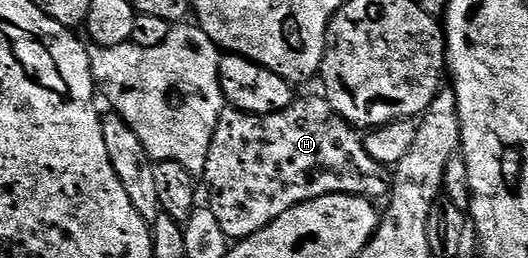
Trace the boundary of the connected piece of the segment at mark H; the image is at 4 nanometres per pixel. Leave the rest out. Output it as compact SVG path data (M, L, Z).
M317 96L317 98L297 97L285 110L276 110L272 114L248 114L245 111L226 108L220 113L220 119L216 125L216 130L212 134L212 143L208 149L208 160L204 165L202 177L208 181L208 202L212 205L212 218L220 225L220 230L231 240L249 238L253 232L261 226L272 221L275 215L292 206L297 206L300 202L307 202L309 198L321 198L327 194L359 194L361 196L377 196L389 189L389 179L384 179L385 167L372 158L364 147L361 135L355 134L353 127L343 116L333 108L327 98Z

